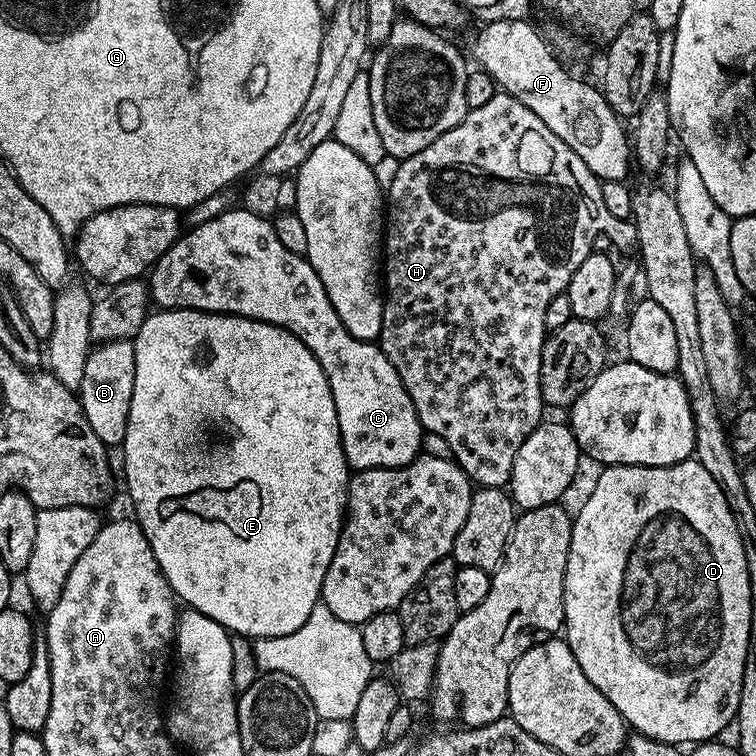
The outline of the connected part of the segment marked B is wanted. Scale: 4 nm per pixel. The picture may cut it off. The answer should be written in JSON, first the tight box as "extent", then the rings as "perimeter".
{"extent":[78,340,134,446],"perimeter":[[[111,340],[105,344],[97,343],[91,349],[82,366],[82,382],[78,389],[80,405],[90,422],[90,430],[98,434],[106,446],[123,445],[126,438],[126,422],[130,418],[130,398],[134,398],[134,343],[132,340]]]}

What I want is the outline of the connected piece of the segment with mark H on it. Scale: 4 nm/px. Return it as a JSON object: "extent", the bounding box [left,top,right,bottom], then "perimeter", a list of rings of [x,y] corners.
{"extent":[378,90,608,488],"perimeter":[[[503,90],[497,91],[496,96],[486,102],[486,106],[469,110],[458,126],[434,138],[426,150],[418,150],[418,154],[401,160],[393,185],[386,191],[386,227],[382,245],[382,284],[386,291],[378,343],[386,358],[390,358],[394,370],[398,370],[402,386],[406,386],[420,419],[421,429],[439,434],[449,444],[452,459],[468,475],[469,480],[485,488],[504,488],[511,481],[514,454],[518,454],[518,446],[522,446],[522,442],[526,442],[526,438],[545,419],[546,405],[540,389],[540,367],[546,335],[546,306],[550,306],[550,302],[554,302],[554,298],[567,289],[574,270],[589,254],[594,228],[590,221],[581,220],[582,216],[587,213],[605,217],[608,213],[606,202],[602,202],[602,182],[593,172],[590,178],[594,178],[594,186],[578,186],[576,182],[570,186],[570,168],[564,160],[552,158],[552,164],[548,164],[548,170],[544,170],[545,126],[546,122],[542,122],[534,110],[526,110],[518,98]]]}

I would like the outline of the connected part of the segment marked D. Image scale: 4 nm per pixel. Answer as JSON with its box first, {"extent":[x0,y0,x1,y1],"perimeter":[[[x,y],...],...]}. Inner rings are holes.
{"extent":[563,458,750,746],"perimeter":[[[694,458],[678,462],[674,466],[630,466],[614,464],[603,469],[604,472],[596,480],[592,493],[584,500],[580,513],[575,513],[572,521],[572,537],[570,538],[570,554],[566,562],[566,582],[564,583],[564,622],[563,631],[574,658],[586,677],[616,706],[618,712],[635,732],[646,734],[650,738],[665,740],[667,744],[686,746],[689,744],[713,741],[728,724],[735,721],[738,702],[741,700],[742,674],[745,673],[745,662],[748,657],[750,632],[750,578],[746,574],[746,554],[742,551],[742,538],[738,538],[738,526],[734,526],[734,514],[730,514],[730,506],[726,506],[726,498],[722,490],[718,490],[718,482],[710,478],[706,466],[702,466]],[[660,486],[700,486],[702,492],[688,494],[706,494],[706,496],[678,496],[676,504],[684,508],[684,514],[692,524],[706,536],[706,540],[604,540],[604,524],[614,516],[618,508],[616,502],[630,500],[630,496],[644,496],[646,492]],[[716,502],[716,508],[710,506]]]}

